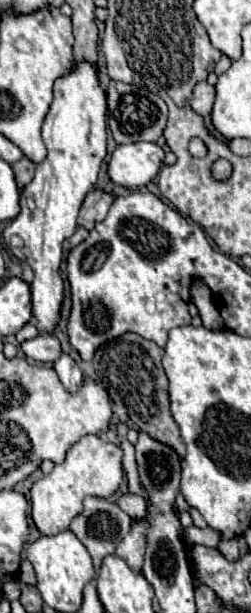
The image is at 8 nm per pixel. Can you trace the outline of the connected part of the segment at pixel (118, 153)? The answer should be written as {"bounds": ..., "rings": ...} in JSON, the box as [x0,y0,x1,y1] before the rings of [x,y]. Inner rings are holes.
{"bounds":[108,142,164,188],"rings":[[[134,142],[118,146],[108,162],[108,176],[122,188],[142,188],[160,172],[164,150],[154,142]]]}

